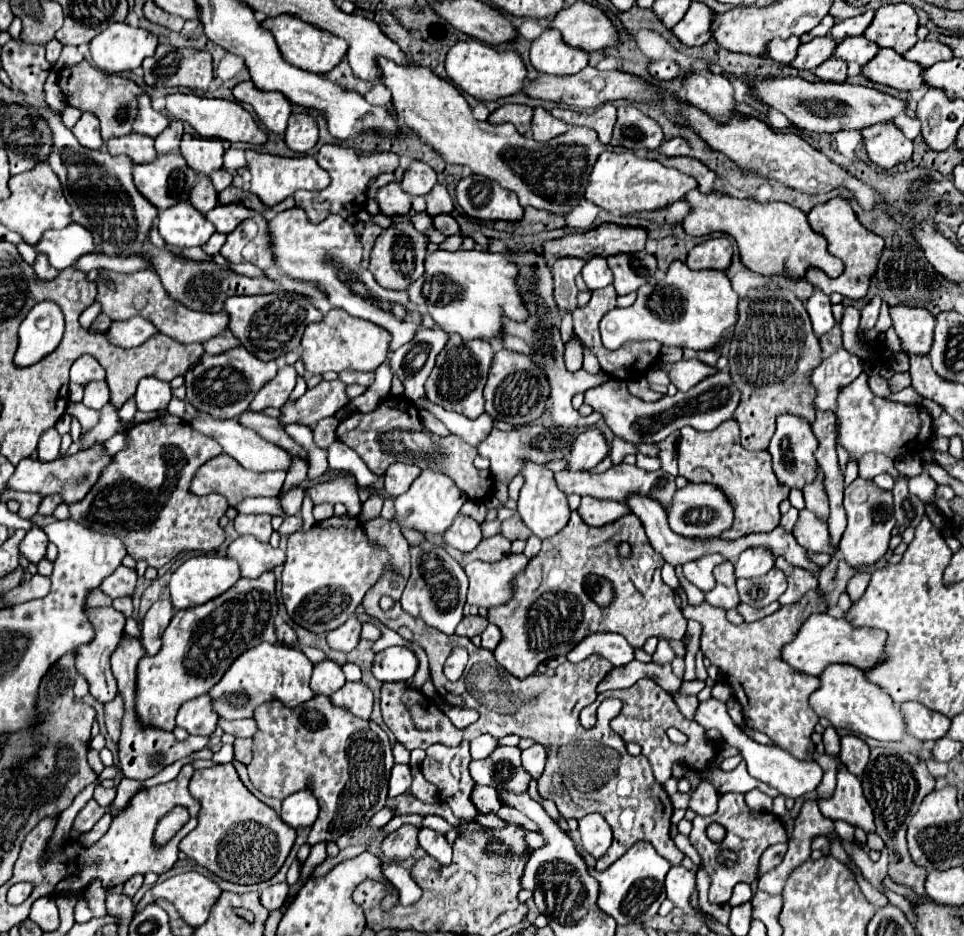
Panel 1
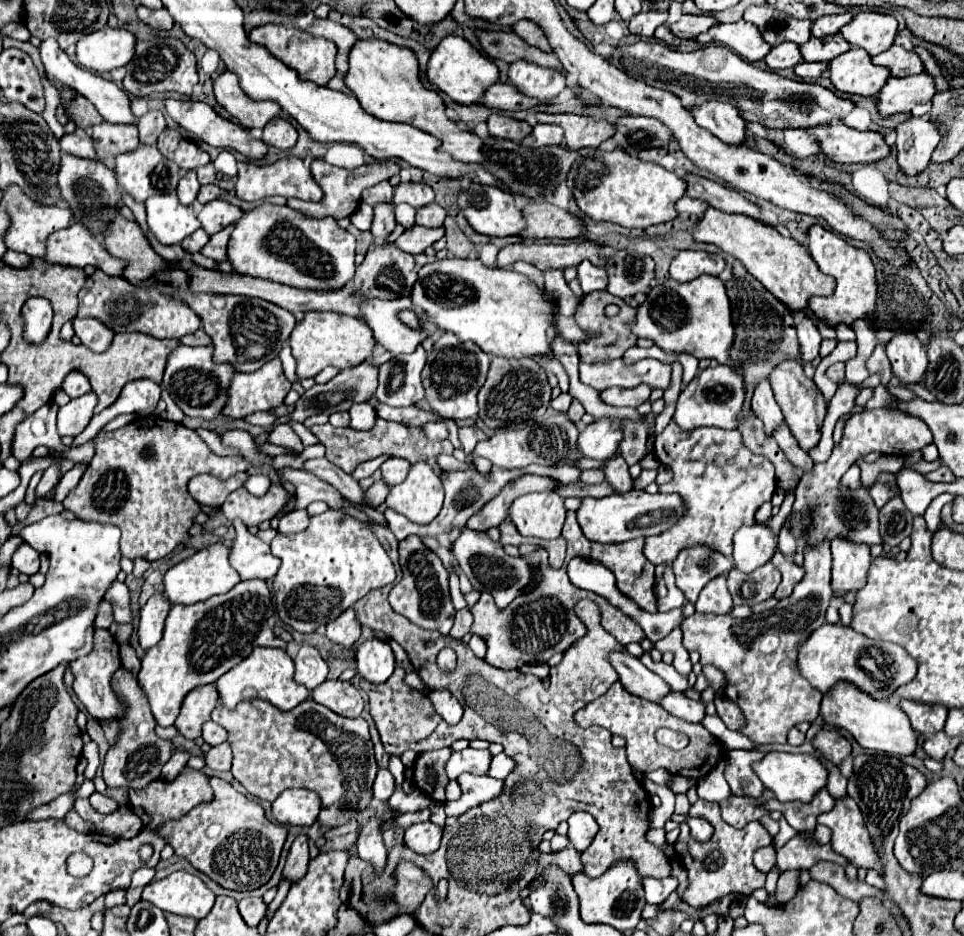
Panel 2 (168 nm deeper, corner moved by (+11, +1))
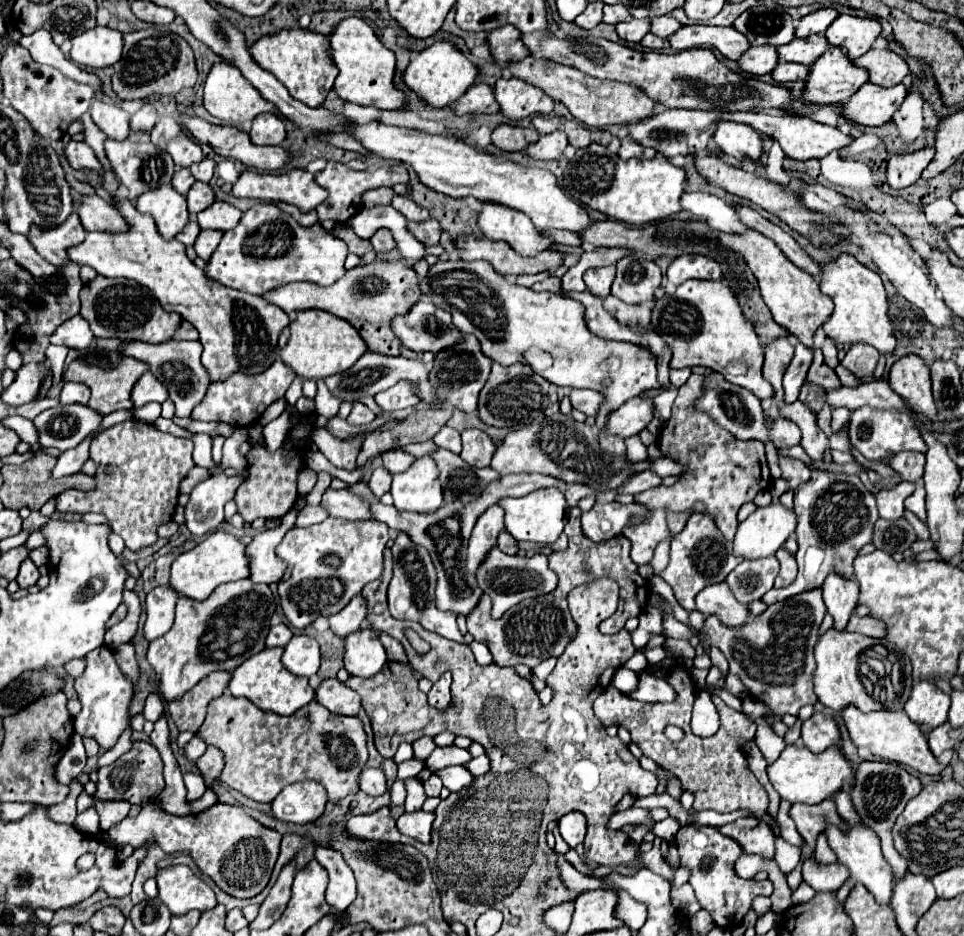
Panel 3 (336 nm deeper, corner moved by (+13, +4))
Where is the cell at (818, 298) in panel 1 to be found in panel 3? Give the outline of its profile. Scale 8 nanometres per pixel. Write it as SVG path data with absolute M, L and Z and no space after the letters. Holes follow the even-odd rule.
M797 342L795 344L795 356L783 376L783 388L785 388L785 400L793 402L799 398L799 392L801 392L801 386L807 378L807 370L813 362L813 350L807 348L805 344Z

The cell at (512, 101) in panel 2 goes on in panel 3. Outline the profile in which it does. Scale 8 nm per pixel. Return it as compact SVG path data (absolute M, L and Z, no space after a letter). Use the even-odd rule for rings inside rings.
M473 84L453 106L457 114L493 114L499 112L495 92L487 84Z

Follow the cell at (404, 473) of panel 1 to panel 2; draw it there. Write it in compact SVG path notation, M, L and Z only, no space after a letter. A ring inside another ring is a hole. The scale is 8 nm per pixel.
M389 457L389 459L381 465L383 481L389 483L389 485L397 485L397 483L405 481L405 477L407 477L407 473L409 473L409 467L411 467L411 463L407 463L405 459Z

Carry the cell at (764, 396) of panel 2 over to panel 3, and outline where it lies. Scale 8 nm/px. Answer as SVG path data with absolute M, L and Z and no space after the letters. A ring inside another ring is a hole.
M687 280L675 294L665 294L655 302L651 326L671 348L671 368L709 366L721 372L725 380L751 390L757 398L773 398L773 386L763 378L763 346L757 334L743 318L733 292L719 280Z

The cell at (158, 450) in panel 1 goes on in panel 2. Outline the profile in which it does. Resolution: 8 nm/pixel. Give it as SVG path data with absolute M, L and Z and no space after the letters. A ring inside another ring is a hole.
M155 415L133 421L113 433L99 431L93 443L95 457L79 485L65 497L63 507L83 521L117 525L121 529L121 555L129 559L163 559L189 537L187 531L199 513L199 503L187 491L191 477L208 473L228 479L249 467L241 455L213 455L193 429Z

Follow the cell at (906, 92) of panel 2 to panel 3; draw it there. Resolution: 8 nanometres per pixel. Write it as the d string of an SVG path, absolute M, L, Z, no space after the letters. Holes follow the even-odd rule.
M867 82L843 104L843 116L855 124L883 126L891 122L893 114L899 110L905 98L907 98L905 84L881 88L873 82Z

